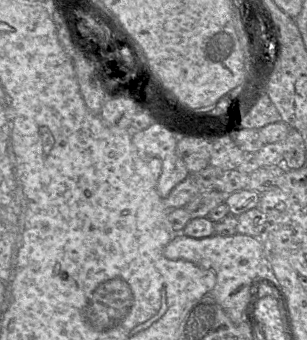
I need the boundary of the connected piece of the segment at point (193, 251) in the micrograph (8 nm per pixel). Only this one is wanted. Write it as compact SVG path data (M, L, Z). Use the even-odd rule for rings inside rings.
M177 233L166 245L163 254L170 260L190 261L202 269L212 271L214 277L210 294L232 322L243 322L242 316L247 302L248 286L251 279L258 273L259 263L264 257L259 238L238 233L232 236L213 234L204 238L194 238Z

